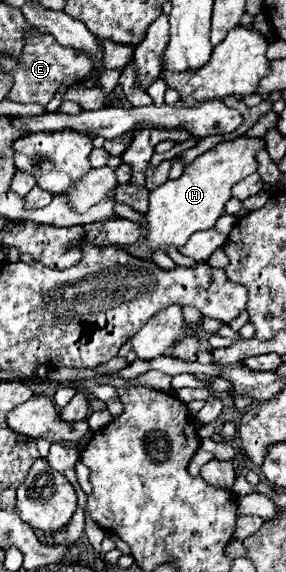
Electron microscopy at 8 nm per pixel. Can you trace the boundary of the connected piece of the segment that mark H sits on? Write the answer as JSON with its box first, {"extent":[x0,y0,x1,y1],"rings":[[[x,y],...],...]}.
{"extent":[144,136,264,250],"rings":[[[242,136],[222,142],[206,154],[198,156],[192,164],[188,164],[178,180],[168,180],[166,184],[150,192],[150,210],[146,214],[148,226],[144,236],[146,246],[150,250],[164,250],[170,244],[182,248],[194,232],[210,230],[216,224],[216,220],[224,214],[224,204],[232,196],[232,186],[244,180],[248,174],[256,172],[256,154],[264,148],[264,138]]]}

